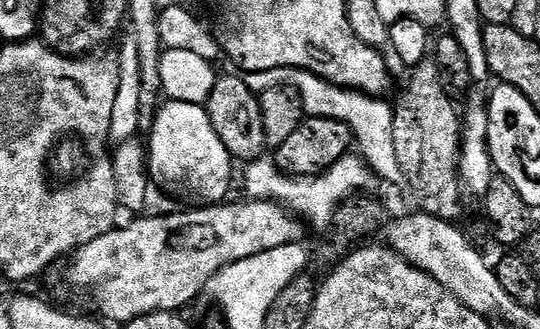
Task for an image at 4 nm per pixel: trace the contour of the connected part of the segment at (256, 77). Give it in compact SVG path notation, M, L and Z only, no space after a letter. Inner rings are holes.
M280 67L279 69L271 69L270 71L250 71L244 76L244 80L251 90L258 93L271 89L279 83L286 83L295 89L299 89L299 93L303 97L306 116L343 121L353 131L356 146L358 148L361 146L362 152L360 151L360 154L363 156L366 164L371 168L374 176L381 178L382 175L389 183L400 184L402 182L399 161L395 157L395 133L393 132L394 104L390 100L388 103L388 98L367 95L363 91L355 91L347 87L337 87L335 84L326 81L326 79L320 79L318 75L313 75L310 71L302 71L292 67Z

